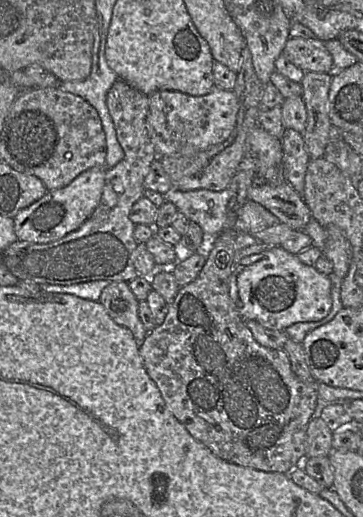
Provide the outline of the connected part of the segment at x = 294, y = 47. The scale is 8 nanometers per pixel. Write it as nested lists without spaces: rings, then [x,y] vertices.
[[[290,37],[282,54],[304,72],[329,73],[333,68],[333,58],[324,41],[314,38]]]

